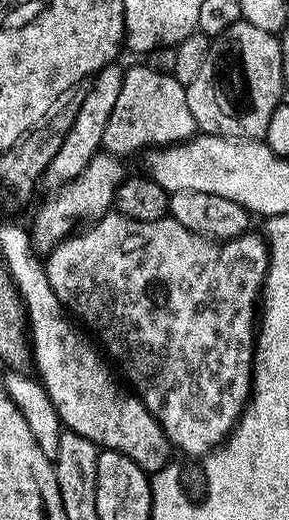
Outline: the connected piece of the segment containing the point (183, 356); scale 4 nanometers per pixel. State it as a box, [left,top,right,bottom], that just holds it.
[44,212,270,459]

